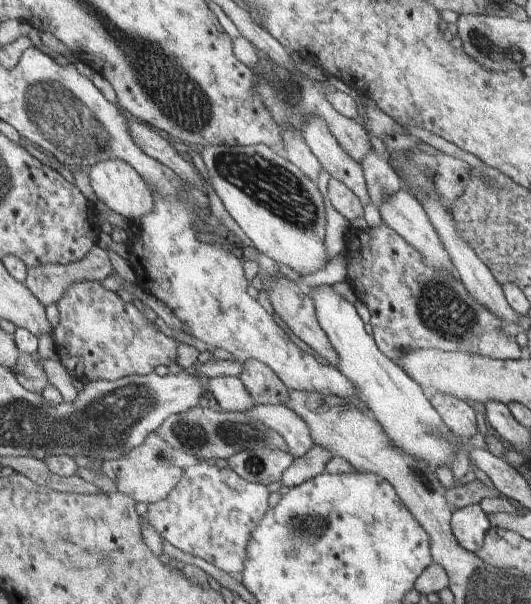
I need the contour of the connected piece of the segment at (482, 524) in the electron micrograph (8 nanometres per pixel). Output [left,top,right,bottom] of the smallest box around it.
[453,503,491,553]

